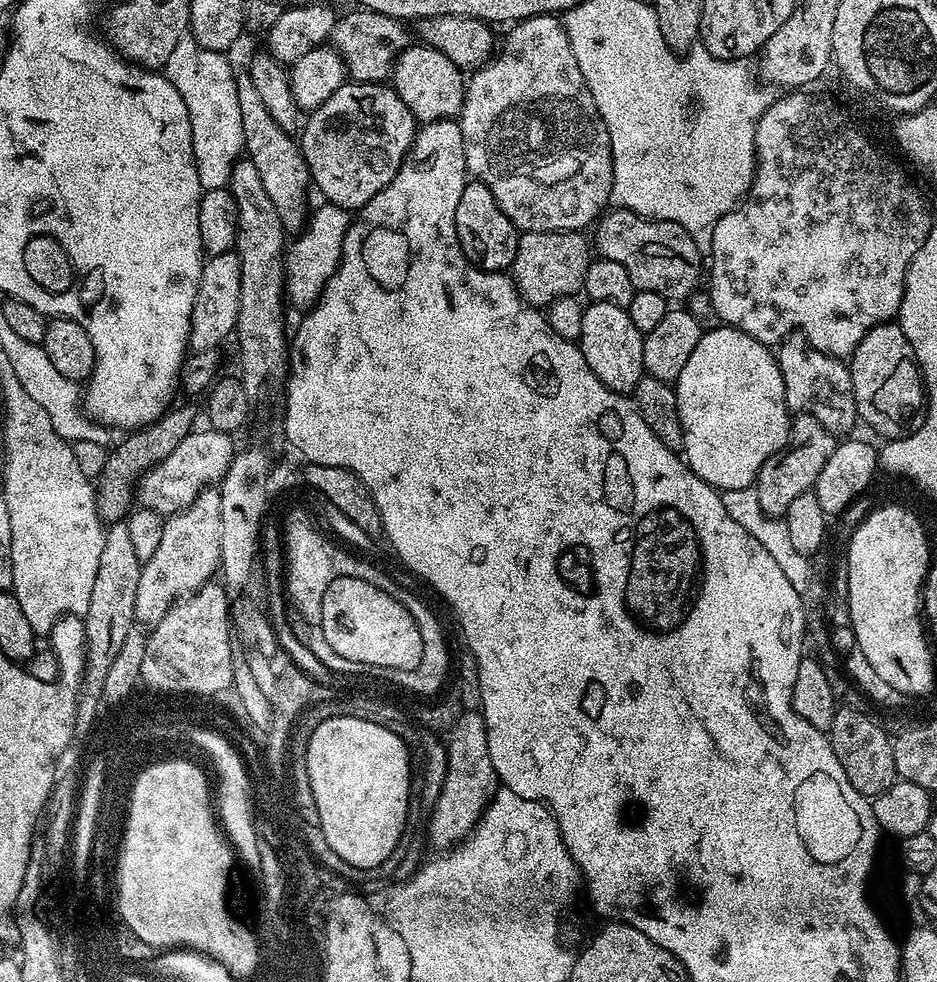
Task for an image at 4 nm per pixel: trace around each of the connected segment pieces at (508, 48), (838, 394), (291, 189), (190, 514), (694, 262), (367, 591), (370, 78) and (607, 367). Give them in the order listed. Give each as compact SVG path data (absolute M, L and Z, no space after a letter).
M545 14L518 20L505 32L508 33L505 34L501 44L499 41L498 51L494 58L489 60L484 67L475 69L466 80L464 105L458 117L462 130L466 166L469 173L475 179L482 181L490 190L490 194L494 194L494 202L498 202L502 214L506 214L506 218L510 218L512 225L521 233L578 232L587 229L587 224L591 225L609 207L612 199L612 151L606 122L602 122L602 118L598 114L598 106L594 106L594 98L586 86L586 78L582 78L582 70L578 70L578 58L574 58L570 38L566 34L559 15Z
M799 334L781 340L775 358L782 374L789 413L818 418L833 436L847 437L851 433L848 431L858 424L851 367L843 359L818 351Z
M247 71L236 72L236 89L238 90L238 107L242 110L242 130L244 131L244 151L247 159L254 162L258 175L262 177L262 186L266 186L266 194L270 202L274 202L274 210L278 210L278 218L282 222L285 233L299 233L308 222L310 205L308 206L308 188L310 192L310 177L308 167L304 161L304 155L300 152L300 145L294 139L293 133L282 130L278 122L266 111L266 105L258 95L258 89L248 76Z
M215 487L206 488L189 508L165 519L157 552L143 561L136 593L135 621L155 626L177 601L192 596L209 583L221 567L221 548L220 494Z
M613 207L599 217L595 228L595 251L597 248L600 251L597 253L605 260L622 262L626 274L630 274L630 282L634 282L637 290L654 290L654 294L662 294L669 302L684 302L701 287L702 253L692 233L682 224L669 220L649 220L647 216L640 216L625 208Z
M335 580L332 591L324 599L324 628L322 629L330 647L342 658L358 663L369 663L370 666L382 666L390 670L414 670L418 667L421 635L414 624L408 620L408 612L400 608L400 604L392 604L384 590L376 592L376 588L368 588L368 584L360 584L360 580Z
M367 10L348 12L337 19L330 37L331 47L342 58L347 75L358 84L378 84L389 79L392 66L403 48L409 47L408 32L401 21Z
M594 300L585 307L582 314L582 334L578 341L586 366L598 374L610 390L625 394L635 393L640 379L646 375L644 370L644 337L645 333L630 322L627 308L614 306L609 300Z

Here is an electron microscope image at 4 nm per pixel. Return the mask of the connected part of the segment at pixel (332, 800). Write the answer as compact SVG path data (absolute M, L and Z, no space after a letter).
M331 716L326 718L318 727L312 730L309 745L306 746L308 772L312 772L312 788L316 788L316 804L320 804L320 820L324 820L324 832L328 832L328 840L332 840L332 848L336 848L336 855L344 860L352 860L352 864L373 864L374 867L384 863L391 851L400 842L400 835L404 833L408 823L409 797L412 794L412 759L408 757L408 747L386 726L378 726L378 722L366 722L362 718L349 716Z

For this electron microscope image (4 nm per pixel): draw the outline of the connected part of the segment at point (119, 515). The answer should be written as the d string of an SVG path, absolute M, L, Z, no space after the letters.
M182 406L173 407L152 424L135 429L108 456L96 482L96 505L99 516L106 524L121 523L132 510L135 499L135 488L139 479L160 461L164 461L186 438L193 428L194 412Z

